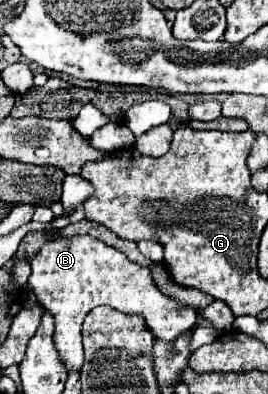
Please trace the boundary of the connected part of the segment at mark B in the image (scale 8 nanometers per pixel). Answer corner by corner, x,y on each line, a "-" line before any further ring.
73,236
73,238
59,238
53,242
47,242
37,256
31,262
31,276
27,280
27,284
31,286
33,294
37,296
37,302
55,318
55,334
53,334
53,342
57,346
59,358
65,366
67,372
79,372
83,366
83,344
81,344
81,324
83,318
101,304
117,304
117,310
125,310
127,314
141,314
149,326
149,330
153,332
155,338
165,338
165,340
173,340
179,334
183,334
185,330
193,328
197,324
197,312
181,302
171,300
169,296
165,296
155,282
151,280
151,270
143,268
135,262
131,262
123,252
109,248
107,244
99,242
93,236

